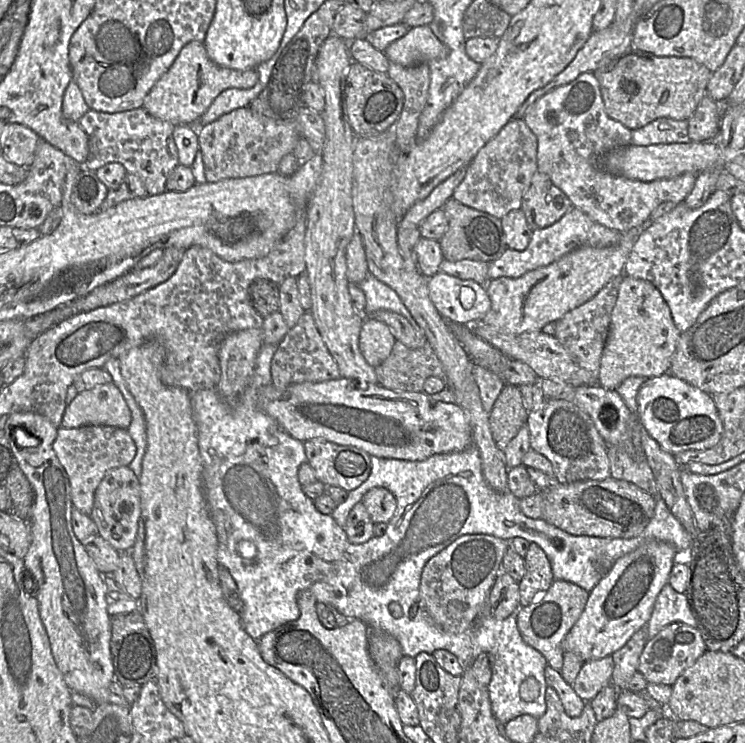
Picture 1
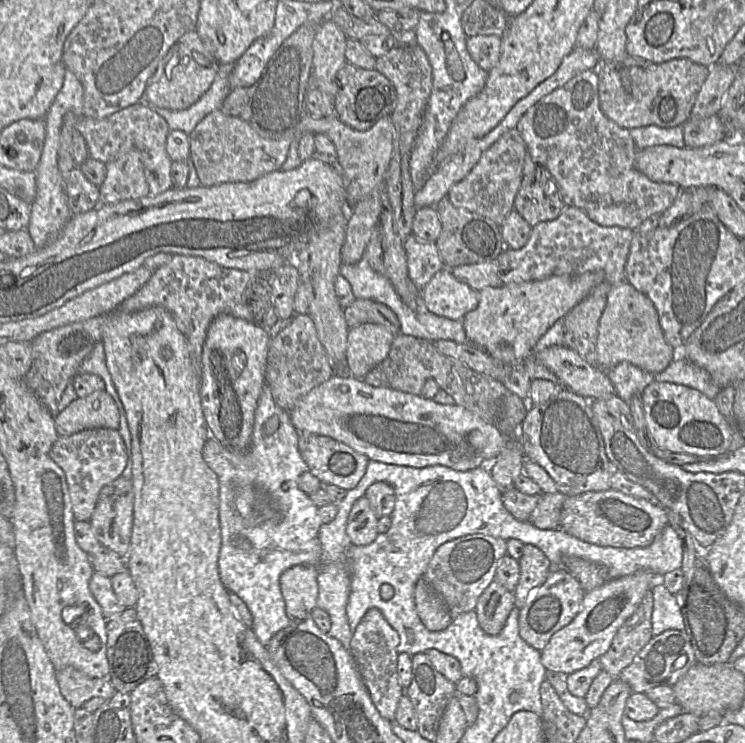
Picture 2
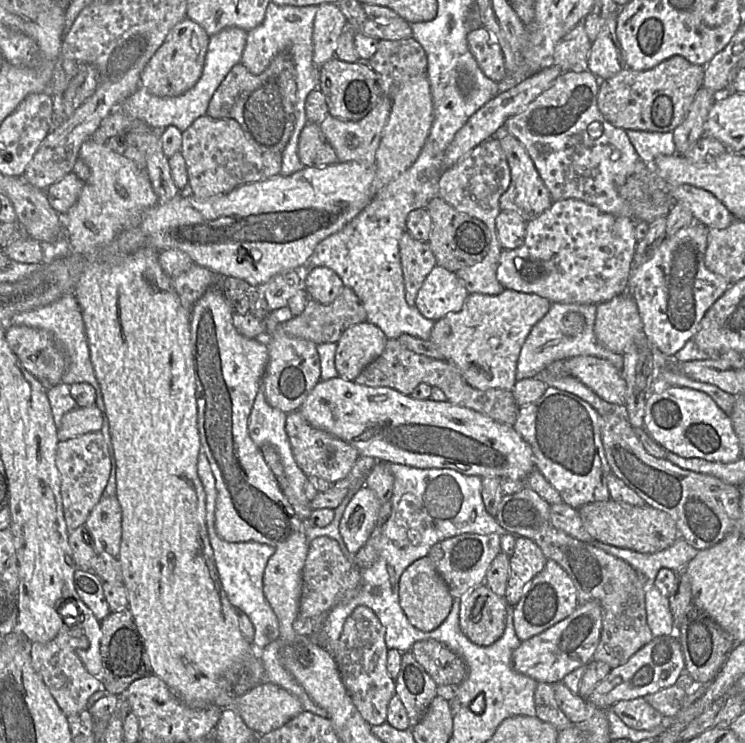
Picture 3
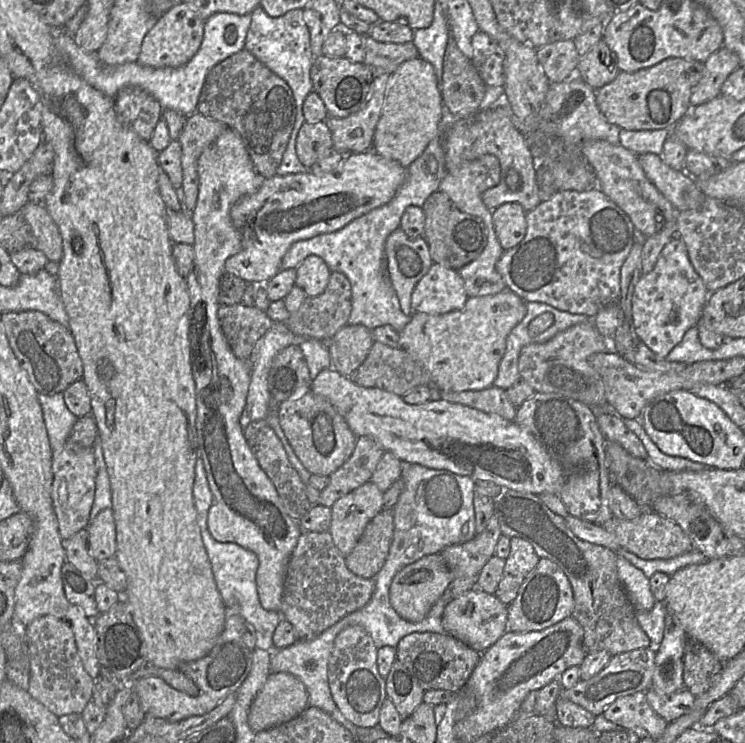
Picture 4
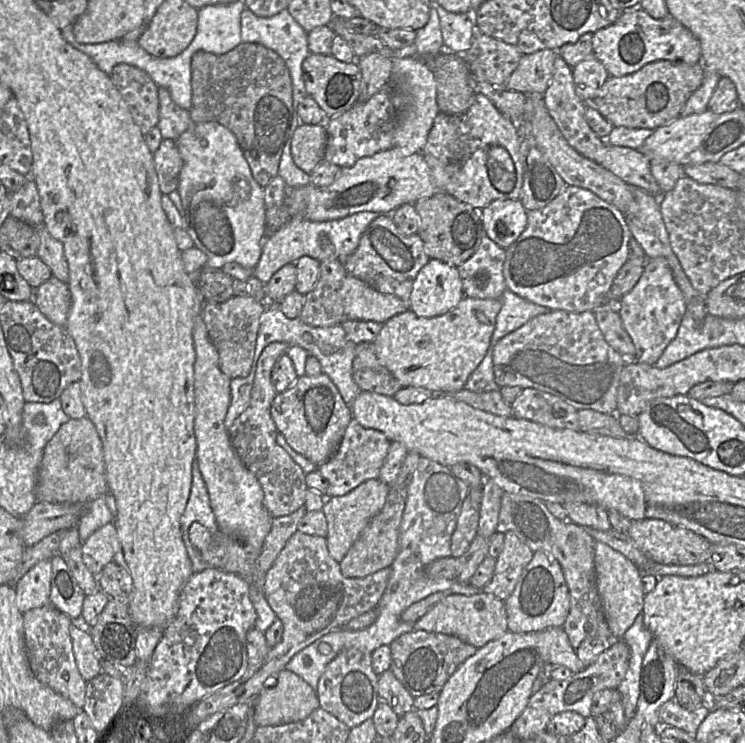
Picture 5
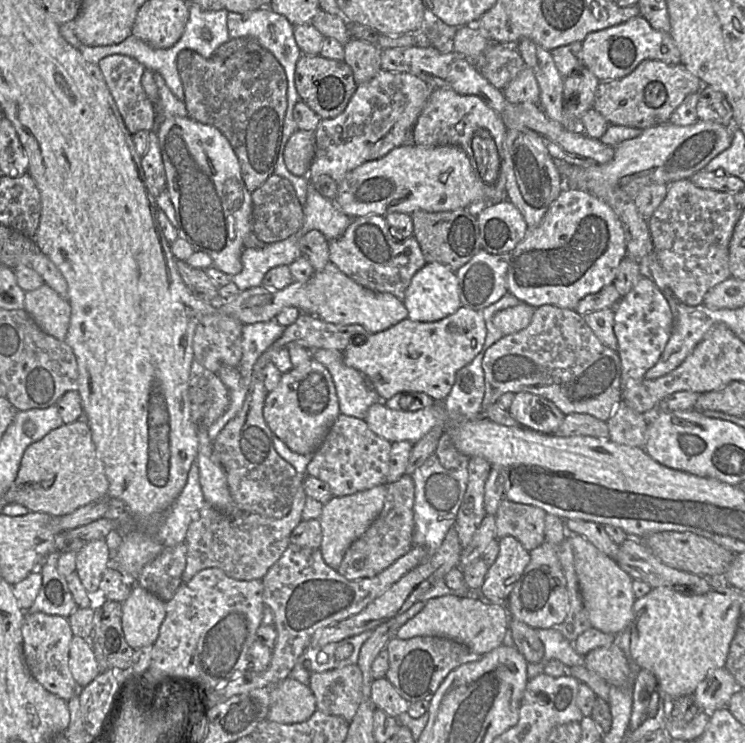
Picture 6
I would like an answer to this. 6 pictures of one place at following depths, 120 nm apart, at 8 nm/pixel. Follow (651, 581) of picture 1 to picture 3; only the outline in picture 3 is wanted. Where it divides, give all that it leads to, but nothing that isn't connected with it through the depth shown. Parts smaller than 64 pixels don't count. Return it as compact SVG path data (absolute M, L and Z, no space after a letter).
M592 600L578 605L576 610L564 620L556 623L544 632L522 641L513 652L514 669L537 682L554 685L575 669L586 666L593 660L593 654L599 644L602 630L602 608L599 602Z

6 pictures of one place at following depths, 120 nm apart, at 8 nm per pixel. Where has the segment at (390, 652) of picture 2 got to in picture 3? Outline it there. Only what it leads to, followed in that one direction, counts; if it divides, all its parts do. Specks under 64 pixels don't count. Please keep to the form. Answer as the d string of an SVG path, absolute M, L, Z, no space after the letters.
M358 606L347 617L333 650L341 680L354 705L371 726L386 722L388 704L395 695L395 680L387 672L385 630L375 613L366 606Z

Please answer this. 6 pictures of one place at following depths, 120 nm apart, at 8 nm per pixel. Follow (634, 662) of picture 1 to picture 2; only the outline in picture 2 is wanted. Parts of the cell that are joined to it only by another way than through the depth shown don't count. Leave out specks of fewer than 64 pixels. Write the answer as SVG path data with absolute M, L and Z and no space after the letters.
M649 590L643 597L636 611L624 622L614 636L608 651L598 659L602 669L612 677L618 678L621 671L629 666L635 656L651 640L652 635L652 611L653 611L653 594Z

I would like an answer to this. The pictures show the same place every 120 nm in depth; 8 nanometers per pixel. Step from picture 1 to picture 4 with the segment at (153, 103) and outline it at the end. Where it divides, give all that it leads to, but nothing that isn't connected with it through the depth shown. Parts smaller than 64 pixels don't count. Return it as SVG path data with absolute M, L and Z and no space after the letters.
M178 1L172 8L157 19L156 24L146 34L141 45L138 62L151 67L176 68L187 64L199 50L205 19L192 7Z

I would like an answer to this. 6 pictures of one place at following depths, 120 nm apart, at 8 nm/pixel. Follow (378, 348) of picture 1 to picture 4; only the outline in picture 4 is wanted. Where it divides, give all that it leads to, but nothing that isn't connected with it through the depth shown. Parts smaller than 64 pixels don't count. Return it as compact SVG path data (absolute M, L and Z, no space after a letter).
M346 324L328 342L331 368L350 377L367 358L374 342L372 330L366 326Z

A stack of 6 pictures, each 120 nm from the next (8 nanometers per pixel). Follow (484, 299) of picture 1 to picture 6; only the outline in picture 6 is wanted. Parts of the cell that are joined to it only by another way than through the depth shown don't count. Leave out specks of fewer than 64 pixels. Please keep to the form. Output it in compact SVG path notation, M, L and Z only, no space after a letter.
M439 262L426 263L412 277L406 289L404 306L412 321L434 322L455 313L461 306L459 280L456 271Z

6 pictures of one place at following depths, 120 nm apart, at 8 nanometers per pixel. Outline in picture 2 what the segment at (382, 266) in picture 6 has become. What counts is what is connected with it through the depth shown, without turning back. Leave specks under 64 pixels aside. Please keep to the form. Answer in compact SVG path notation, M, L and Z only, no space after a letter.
M410 234L403 241L406 253L408 275L421 291L431 278L445 267L433 241L422 241Z

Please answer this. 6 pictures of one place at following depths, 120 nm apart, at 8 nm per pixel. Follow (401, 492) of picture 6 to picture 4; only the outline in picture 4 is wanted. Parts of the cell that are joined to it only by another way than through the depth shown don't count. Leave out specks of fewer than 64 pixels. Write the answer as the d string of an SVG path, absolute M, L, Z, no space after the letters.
M382 510L368 523L356 546L345 558L347 568L357 576L374 578L386 561L393 534L393 511Z

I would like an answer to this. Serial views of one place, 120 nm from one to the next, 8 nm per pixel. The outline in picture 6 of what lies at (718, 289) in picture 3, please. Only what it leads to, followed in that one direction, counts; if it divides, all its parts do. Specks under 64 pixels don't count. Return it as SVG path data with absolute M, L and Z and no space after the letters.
M641 276L631 291L614 307L613 330L621 361L622 387L642 379L657 362L674 327L674 317L667 299L649 276Z

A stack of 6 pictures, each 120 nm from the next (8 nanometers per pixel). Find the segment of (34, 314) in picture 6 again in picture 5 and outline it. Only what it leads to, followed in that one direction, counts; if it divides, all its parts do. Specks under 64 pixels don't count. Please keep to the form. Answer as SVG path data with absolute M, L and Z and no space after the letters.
M51 276L34 289L32 301L49 321L65 326L71 306L71 294L66 283Z

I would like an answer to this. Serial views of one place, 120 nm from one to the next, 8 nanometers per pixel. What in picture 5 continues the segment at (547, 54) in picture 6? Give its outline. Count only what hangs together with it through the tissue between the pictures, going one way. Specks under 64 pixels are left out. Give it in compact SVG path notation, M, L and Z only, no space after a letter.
M558 55L554 62L551 82L543 93L545 106L569 145L581 155L598 164L599 157L602 158L604 156L604 148L608 143L606 139L601 139L597 136L587 124L585 111L590 103L583 102L577 96L572 71L572 67Z

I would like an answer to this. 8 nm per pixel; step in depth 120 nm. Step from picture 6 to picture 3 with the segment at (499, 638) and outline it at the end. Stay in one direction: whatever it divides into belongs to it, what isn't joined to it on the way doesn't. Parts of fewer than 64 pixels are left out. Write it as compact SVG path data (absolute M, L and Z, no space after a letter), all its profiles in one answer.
M484 583L459 599L459 626L474 644L489 646L504 632L507 603Z

